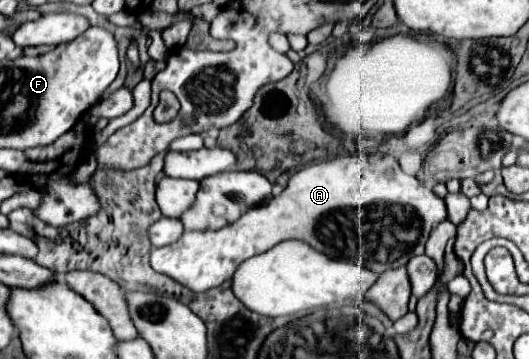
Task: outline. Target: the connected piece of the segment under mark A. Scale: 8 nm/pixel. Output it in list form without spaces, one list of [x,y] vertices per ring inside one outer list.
[[[346,154],[326,162],[304,166],[302,170],[292,174],[288,186],[282,190],[280,196],[274,196],[262,202],[260,206],[250,208],[234,224],[228,224],[226,228],[204,232],[184,230],[184,236],[178,242],[162,248],[152,248],[150,266],[156,272],[174,278],[192,292],[206,292],[210,288],[218,288],[226,280],[232,280],[238,264],[242,264],[246,258],[262,254],[278,242],[290,238],[302,240],[330,258],[350,260],[366,266],[372,272],[384,272],[388,268],[404,266],[410,256],[424,254],[424,244],[428,240],[430,230],[442,220],[446,220],[444,200],[438,198],[430,188],[426,188],[416,176],[406,174],[394,156]]]

